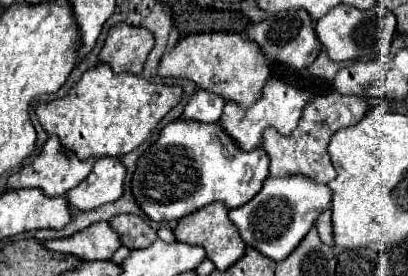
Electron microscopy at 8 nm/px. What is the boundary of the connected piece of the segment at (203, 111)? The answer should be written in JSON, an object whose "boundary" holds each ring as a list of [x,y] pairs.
{"boundary":[[[196,91],[192,99],[186,103],[180,119],[196,121],[196,123],[216,123],[222,115],[224,99],[218,95],[210,95],[208,91]]]}

